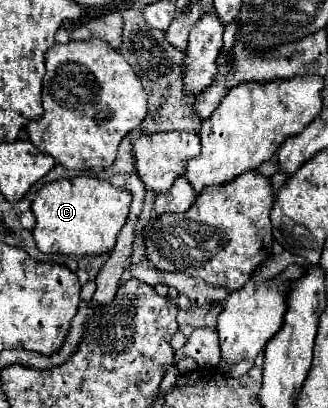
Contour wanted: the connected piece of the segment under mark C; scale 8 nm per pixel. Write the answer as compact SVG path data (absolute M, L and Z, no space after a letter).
M89 175L71 179L59 179L41 187L31 203L31 211L37 217L33 237L41 253L59 255L97 255L113 249L117 233L127 221L131 205L131 193L121 187L113 187L109 181L101 181Z

